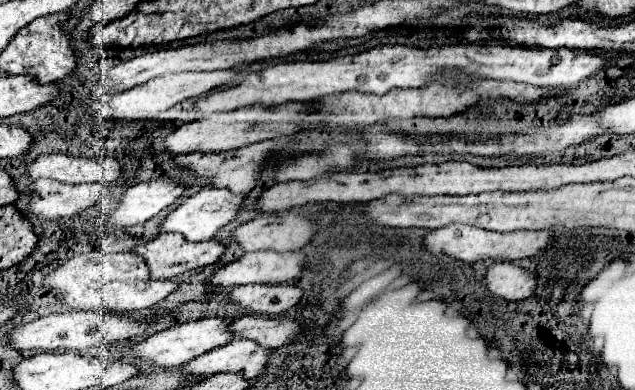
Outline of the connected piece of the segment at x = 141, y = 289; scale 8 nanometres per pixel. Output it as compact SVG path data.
M102 250L76 254L46 274L42 280L44 294L58 292L60 302L70 310L108 310L110 314L130 314L148 308L166 298L176 288L176 280L150 280L150 272L140 256L130 252L110 254Z

